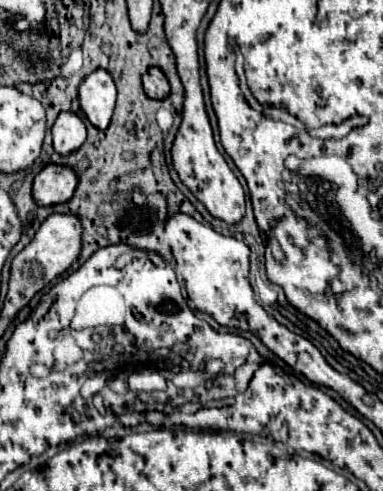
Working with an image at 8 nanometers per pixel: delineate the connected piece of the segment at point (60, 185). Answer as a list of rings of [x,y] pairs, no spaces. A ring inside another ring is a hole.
[[[45,165],[33,179],[33,199],[37,205],[59,205],[73,197],[77,175],[63,165]]]

